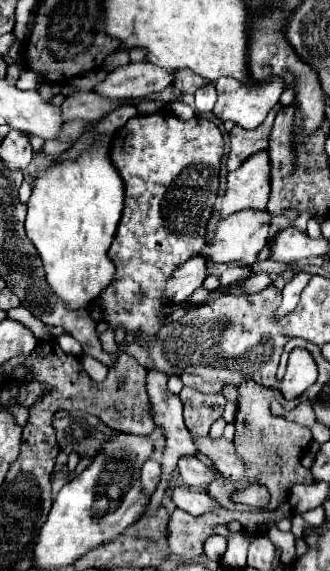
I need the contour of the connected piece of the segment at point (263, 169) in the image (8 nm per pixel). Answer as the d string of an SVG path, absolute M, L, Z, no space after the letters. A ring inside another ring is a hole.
M268 151L254 153L236 171L228 173L228 189L220 215L228 217L242 209L264 209L270 199L270 157Z

